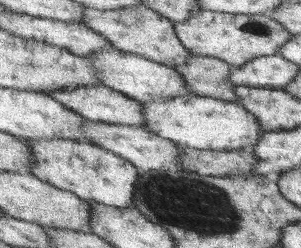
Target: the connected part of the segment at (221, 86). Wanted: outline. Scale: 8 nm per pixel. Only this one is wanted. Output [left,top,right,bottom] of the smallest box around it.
[174,54,238,103]

